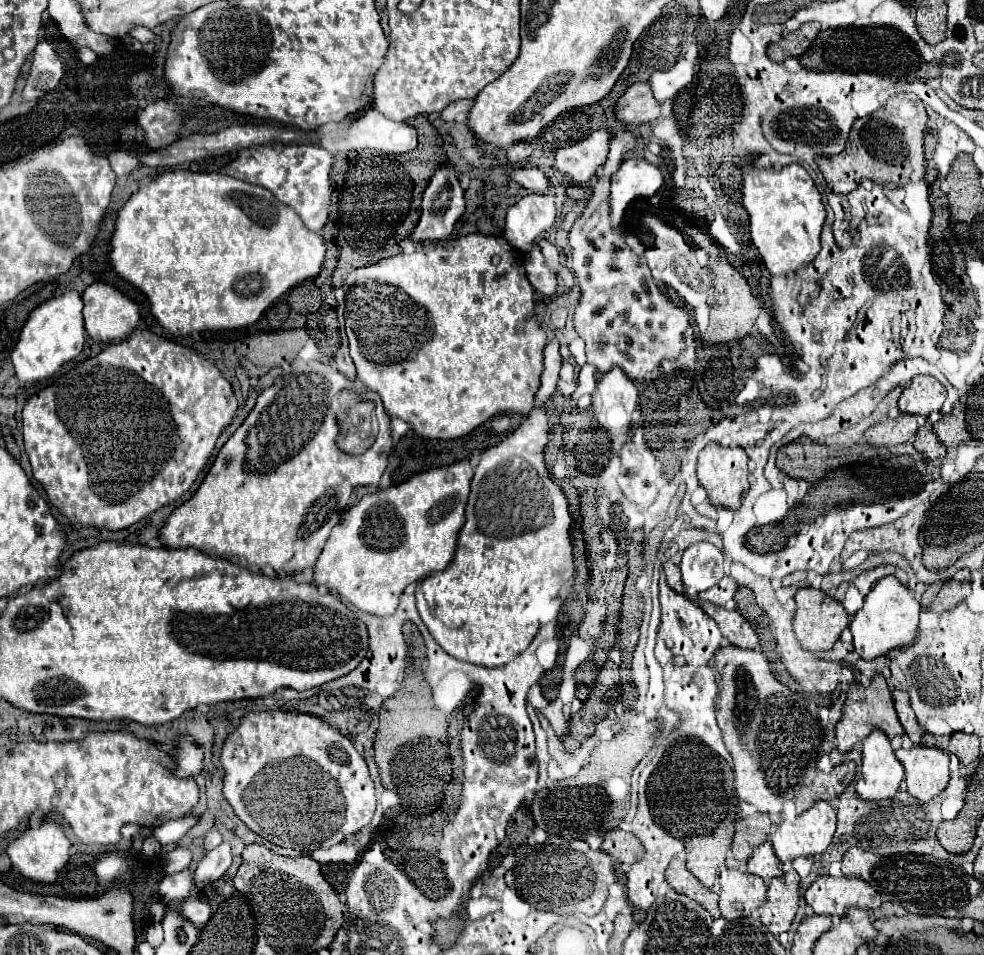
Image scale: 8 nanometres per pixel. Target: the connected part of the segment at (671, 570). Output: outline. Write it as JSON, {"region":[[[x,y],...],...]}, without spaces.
{"region":[[[665,562],[665,564],[663,564],[663,572],[665,572],[665,578],[667,578],[667,584],[669,584],[675,592],[681,592],[681,594],[683,594],[683,582],[681,582],[679,566],[673,564],[673,562]]]}

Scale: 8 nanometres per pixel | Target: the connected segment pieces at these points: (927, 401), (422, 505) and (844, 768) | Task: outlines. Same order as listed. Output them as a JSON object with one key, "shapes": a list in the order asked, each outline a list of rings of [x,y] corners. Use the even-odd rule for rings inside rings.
{"shapes":[[[[919,374],[903,390],[903,394],[899,398],[899,408],[905,414],[929,416],[929,412],[941,410],[945,396],[947,396],[947,392],[939,380],[935,380],[929,374]]],[[[463,460],[455,462],[449,468],[435,468],[413,478],[403,484],[391,486],[389,490],[377,490],[373,494],[363,496],[363,500],[345,510],[341,514],[339,524],[331,530],[323,552],[315,562],[313,584],[327,592],[337,592],[345,600],[349,600],[359,610],[373,616],[389,616],[397,610],[399,596],[405,586],[427,576],[429,572],[445,570],[455,554],[455,540],[465,522],[465,504],[469,496],[469,482],[473,478],[473,466]]],[[[851,760],[833,766],[831,772],[819,770],[811,784],[803,786],[801,792],[797,792],[793,798],[787,799],[793,800],[794,804],[797,804],[797,812],[803,812],[803,810],[811,808],[817,800],[829,802],[829,800],[837,798],[847,788],[847,784],[855,778],[855,774],[857,774],[857,766]]]]}

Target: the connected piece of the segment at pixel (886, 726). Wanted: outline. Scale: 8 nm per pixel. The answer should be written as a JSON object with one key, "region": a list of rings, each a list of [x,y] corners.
{"region":[[[875,674],[871,678],[869,686],[861,686],[859,682],[851,682],[849,690],[847,690],[847,700],[843,704],[843,714],[841,720],[837,722],[837,748],[841,752],[851,750],[857,742],[863,742],[863,738],[873,730],[879,728],[883,730],[887,736],[895,736],[895,734],[903,734],[903,726],[899,724],[899,718],[895,714],[893,708],[893,698],[891,692],[887,688],[887,682],[883,680],[883,676]]]}

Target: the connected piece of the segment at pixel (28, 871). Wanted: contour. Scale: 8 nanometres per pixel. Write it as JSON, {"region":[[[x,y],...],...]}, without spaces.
{"region":[[[43,822],[39,828],[23,832],[13,844],[9,844],[7,854],[11,858],[13,870],[17,870],[21,876],[25,876],[33,882],[53,882],[69,860],[69,846],[71,844],[69,844],[67,836],[63,834],[61,826],[57,826],[53,822]]]}

